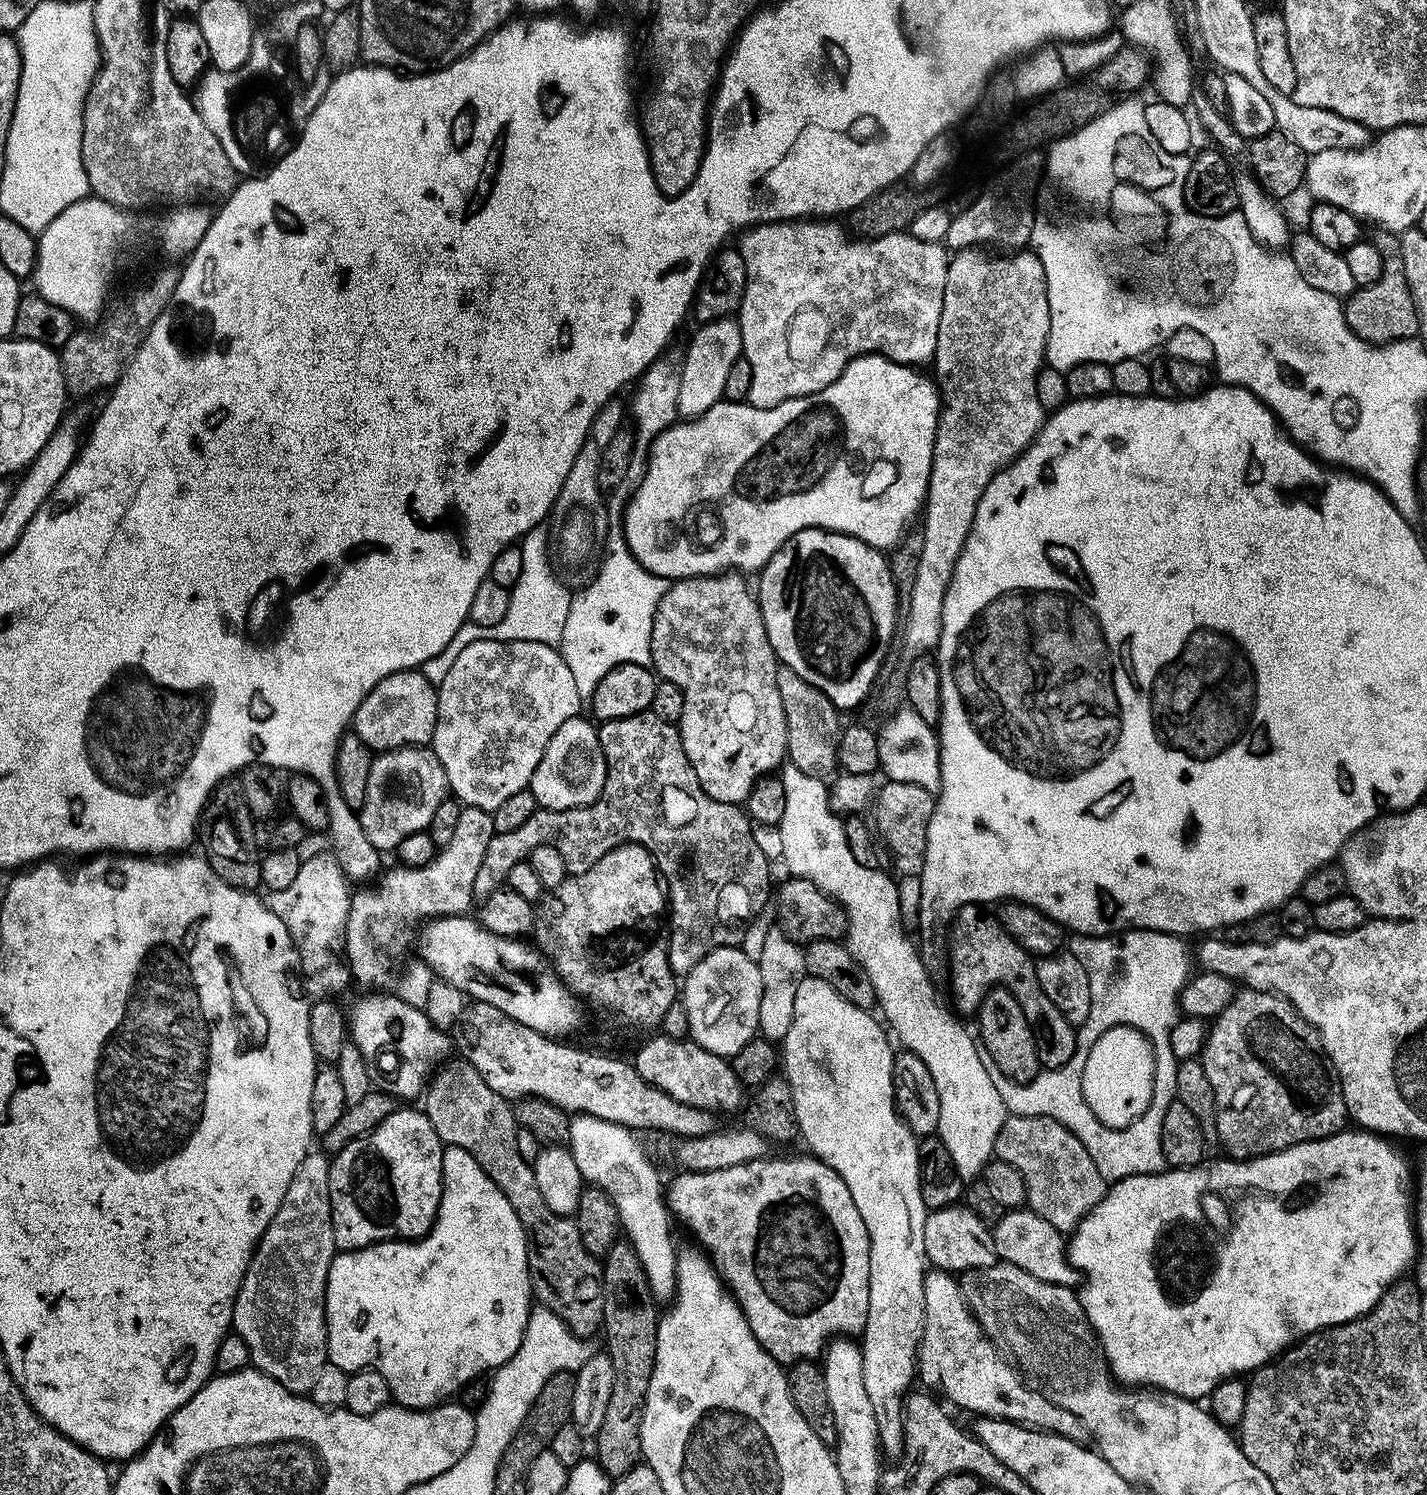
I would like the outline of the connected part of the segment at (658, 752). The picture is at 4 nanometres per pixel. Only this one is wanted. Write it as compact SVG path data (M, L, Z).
M649 710L631 715L630 718L605 720L599 725L598 731L600 741L604 747L604 757L608 763L608 781L604 787L603 797L586 808L571 808L570 810L558 811L537 807L534 814L530 816L529 821L526 822L526 826L518 826L518 830L510 830L509 832L497 832L496 837L490 842L490 846L486 848L486 858L482 860L482 867L478 870L478 878L475 879L474 884L474 897L477 901L483 902L487 896L494 894L497 888L507 881L510 869L513 866L518 866L518 862L527 860L528 855L538 846L554 846L568 863L569 869L573 873L578 873L590 870L590 867L594 866L600 858L605 857L610 850L616 849L619 845L627 843L640 844L655 857L657 867L661 873L667 874L667 872L674 871L676 875L682 878L683 892L676 892L673 896L671 893L670 896L670 959L673 973L687 974L694 966L698 966L698 962L702 962L702 958L706 958L706 954L710 954L715 948L731 948L743 945L744 936L750 930L751 924L769 907L768 895L771 892L773 895L774 892L774 884L772 888L772 872L768 869L770 861L756 841L754 825L748 819L747 811L743 807L734 804L718 802L704 793L702 786L698 782L698 774L694 774L694 766L690 766L690 758L686 758L686 750L680 741L680 729L675 723L668 723L666 720L656 717Z

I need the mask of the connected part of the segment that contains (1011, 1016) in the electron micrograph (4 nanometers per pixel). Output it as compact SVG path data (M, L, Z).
M999 986L987 992L980 1004L978 1019L980 1019L978 1040L986 1055L994 1058L998 1070L1002 1070L1006 1078L1019 1084L1029 1084L1041 1072L1042 1065L1036 1045L1036 1036L1032 1032L1026 1014L1022 1014L1022 1006L1018 1006L1014 994Z

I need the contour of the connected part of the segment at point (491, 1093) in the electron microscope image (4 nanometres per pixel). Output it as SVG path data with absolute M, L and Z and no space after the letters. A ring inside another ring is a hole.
M452 1058L447 1061L429 1079L422 1093L422 1110L430 1118L430 1126L438 1134L441 1144L453 1148L466 1150L482 1170L506 1194L510 1206L518 1214L522 1222L524 1231L528 1233L528 1277L532 1283L532 1295L543 1307L549 1308L551 1312L556 1312L558 1318L569 1326L576 1324L596 1324L599 1325L603 1319L602 1314L602 1282L600 1281L601 1261L595 1255L591 1255L586 1246L583 1245L583 1234L579 1232L575 1219L572 1216L559 1216L546 1206L546 1201L542 1198L542 1193L538 1191L538 1182L534 1182L532 1165L527 1164L518 1154L516 1145L517 1122L512 1113L512 1104L499 1096L490 1086L486 1086L486 1078L474 1070L467 1060L463 1058Z

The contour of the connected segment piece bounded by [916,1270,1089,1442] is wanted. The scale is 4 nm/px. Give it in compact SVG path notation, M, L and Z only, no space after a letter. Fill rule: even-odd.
M943 1270L929 1271L924 1277L924 1338L918 1349L916 1371L919 1383L929 1384L924 1385L929 1389L941 1388L958 1407L976 1412L972 1414L977 1417L1013 1420L1027 1428L1038 1428L1042 1432L1053 1432L1062 1438L1081 1442L1089 1439L1086 1426L1082 1426L1070 1410L1054 1406L1050 1398L1025 1382L1021 1373L980 1331L980 1324L969 1310L960 1288L960 1280Z

